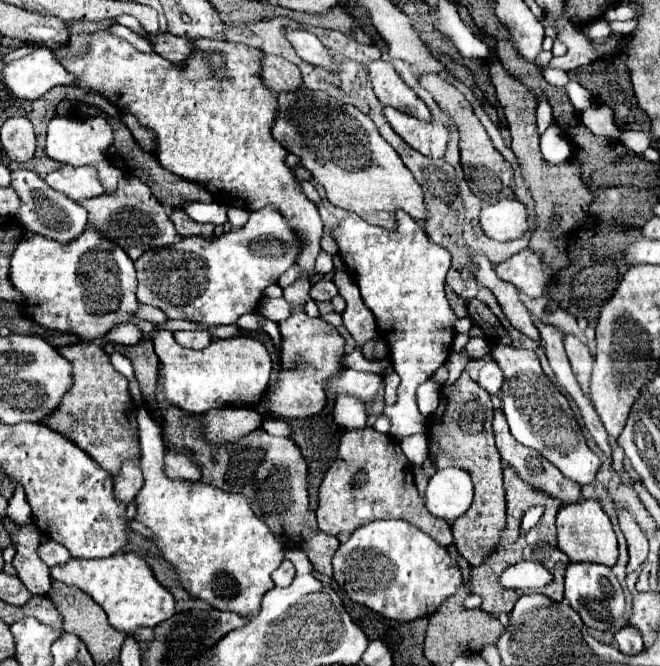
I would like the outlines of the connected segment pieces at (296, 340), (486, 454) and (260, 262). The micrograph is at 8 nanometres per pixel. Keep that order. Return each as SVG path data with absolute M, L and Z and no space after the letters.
M299 277L293 285L283 289L283 297L291 305L291 317L279 323L281 331L281 375L275 387L271 387L255 409L260 414L264 412L277 413L289 419L303 419L317 415L325 407L325 381L331 373L341 369L341 355L343 355L343 337L337 329L323 319L313 319L303 311L303 305L311 299L309 297L311 283L307 277Z
M467 371L453 385L441 385L439 407L427 417L427 437L429 437L429 455L437 469L459 467L471 475L475 497L465 515L453 521L453 543L457 551L471 563L479 565L483 557L489 555L493 545L499 539L499 531L505 525L505 491L503 491L503 467L499 461L499 451L491 437L493 407L489 393L481 389Z
M273 207L253 211L247 225L223 233L221 237L207 241L203 237L183 237L179 243L161 247L161 249L151 249L143 253L137 261L137 299L141 303L159 307L169 319L187 319L195 323L203 323L207 327L219 327L219 325L233 325L237 319L245 313L255 313L263 299L263 289L271 283L277 283L279 275L287 271L297 257L299 251L299 241L295 241L295 233L287 229L287 223L275 211Z

